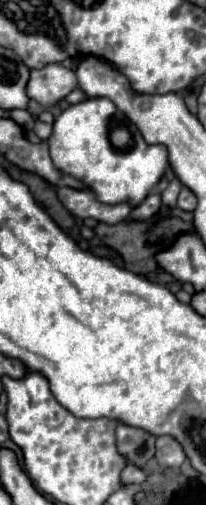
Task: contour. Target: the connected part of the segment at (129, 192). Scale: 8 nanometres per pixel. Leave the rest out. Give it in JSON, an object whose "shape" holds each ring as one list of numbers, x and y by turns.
{"shape":[[88,98,66,108,54,122,48,146,54,166,86,184,102,204,128,202,136,208,168,166,166,148,146,144,142,134,136,128,132,130,132,122,108,98]]}

